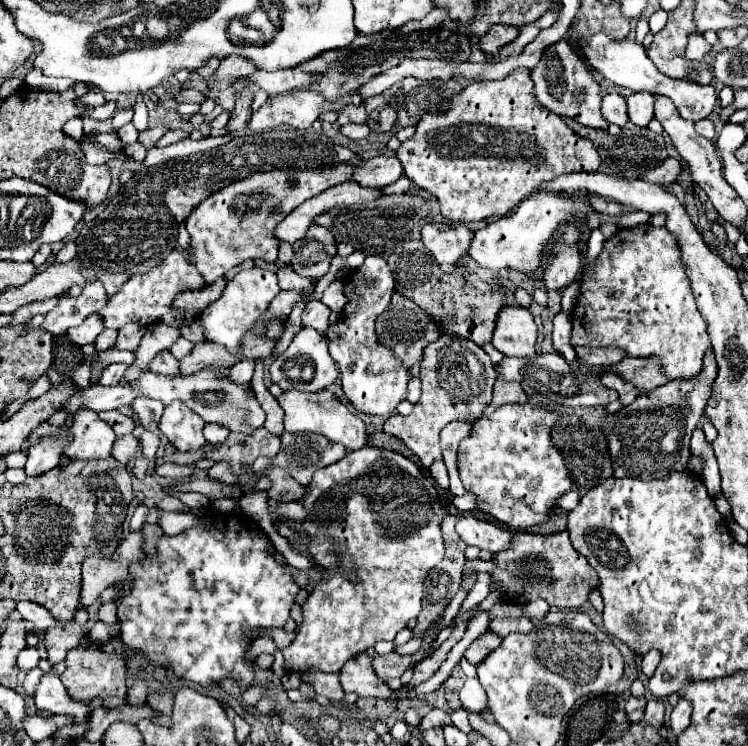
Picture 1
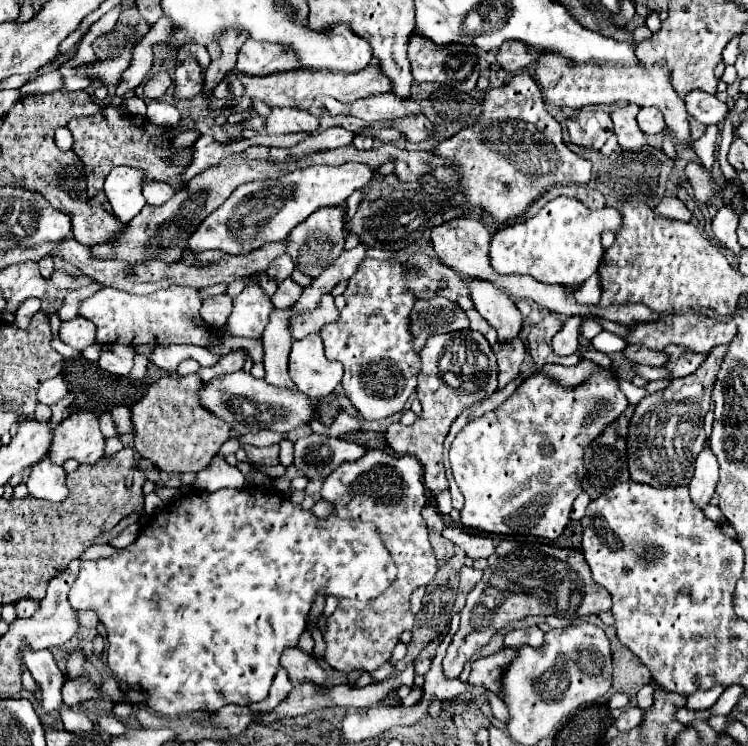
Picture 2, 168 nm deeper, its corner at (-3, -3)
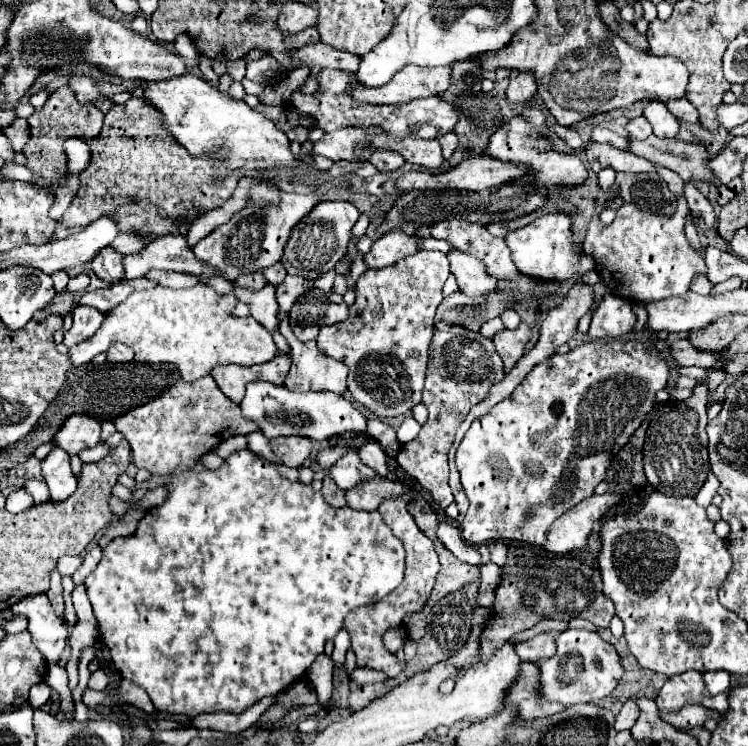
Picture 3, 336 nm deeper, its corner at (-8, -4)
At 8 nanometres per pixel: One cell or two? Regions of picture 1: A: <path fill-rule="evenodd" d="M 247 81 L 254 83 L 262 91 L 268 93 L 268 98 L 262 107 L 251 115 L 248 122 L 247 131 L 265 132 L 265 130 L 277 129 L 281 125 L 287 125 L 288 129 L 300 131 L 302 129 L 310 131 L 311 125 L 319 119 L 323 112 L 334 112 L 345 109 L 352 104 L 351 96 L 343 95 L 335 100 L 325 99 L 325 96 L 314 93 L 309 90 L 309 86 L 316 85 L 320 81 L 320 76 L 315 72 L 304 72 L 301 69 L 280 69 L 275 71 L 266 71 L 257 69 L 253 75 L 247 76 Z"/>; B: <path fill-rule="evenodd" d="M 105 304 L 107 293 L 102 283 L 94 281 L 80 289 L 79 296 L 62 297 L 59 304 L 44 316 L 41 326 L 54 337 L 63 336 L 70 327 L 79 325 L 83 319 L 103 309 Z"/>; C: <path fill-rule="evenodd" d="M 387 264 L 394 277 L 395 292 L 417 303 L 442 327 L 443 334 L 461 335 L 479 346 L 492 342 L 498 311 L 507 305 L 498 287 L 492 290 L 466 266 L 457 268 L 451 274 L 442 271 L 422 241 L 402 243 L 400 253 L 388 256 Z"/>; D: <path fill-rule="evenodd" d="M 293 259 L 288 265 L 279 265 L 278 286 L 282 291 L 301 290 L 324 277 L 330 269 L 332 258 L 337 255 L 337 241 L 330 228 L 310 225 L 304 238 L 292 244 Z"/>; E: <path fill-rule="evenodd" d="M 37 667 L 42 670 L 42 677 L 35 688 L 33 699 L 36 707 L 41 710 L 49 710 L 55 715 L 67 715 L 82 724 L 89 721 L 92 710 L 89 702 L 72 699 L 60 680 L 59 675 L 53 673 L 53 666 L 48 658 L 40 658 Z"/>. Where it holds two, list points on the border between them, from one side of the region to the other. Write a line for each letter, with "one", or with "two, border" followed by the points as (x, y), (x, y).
A: two, border (307, 89), (285, 90), (268, 97)
B: one
C: one
D: two, border (288, 265), (302, 276), (309, 277), (312, 280)
E: one

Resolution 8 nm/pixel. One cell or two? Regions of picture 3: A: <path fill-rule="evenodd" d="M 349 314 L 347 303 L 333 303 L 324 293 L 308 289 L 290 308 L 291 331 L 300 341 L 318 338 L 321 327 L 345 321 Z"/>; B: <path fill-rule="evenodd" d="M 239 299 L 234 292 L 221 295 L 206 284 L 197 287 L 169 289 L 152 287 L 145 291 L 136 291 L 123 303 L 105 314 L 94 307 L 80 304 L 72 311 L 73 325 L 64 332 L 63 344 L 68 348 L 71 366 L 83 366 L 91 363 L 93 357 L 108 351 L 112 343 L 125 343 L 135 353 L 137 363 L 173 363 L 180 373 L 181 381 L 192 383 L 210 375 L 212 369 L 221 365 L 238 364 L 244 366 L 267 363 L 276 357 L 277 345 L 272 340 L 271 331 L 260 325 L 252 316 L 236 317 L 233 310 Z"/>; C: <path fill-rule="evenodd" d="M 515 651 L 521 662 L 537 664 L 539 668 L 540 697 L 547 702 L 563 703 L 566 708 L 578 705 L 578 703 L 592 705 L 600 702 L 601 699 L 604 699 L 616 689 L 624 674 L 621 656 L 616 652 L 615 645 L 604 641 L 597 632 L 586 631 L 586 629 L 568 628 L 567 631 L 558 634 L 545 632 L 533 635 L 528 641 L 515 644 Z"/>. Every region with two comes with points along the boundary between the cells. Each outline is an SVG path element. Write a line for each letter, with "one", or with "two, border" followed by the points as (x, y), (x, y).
A: one
B: two, border (106, 314), (100, 325), (88, 338), (68, 348)
C: two, border (556, 633), (554, 638), (556, 646), (555, 655), (544, 658), (537, 664)

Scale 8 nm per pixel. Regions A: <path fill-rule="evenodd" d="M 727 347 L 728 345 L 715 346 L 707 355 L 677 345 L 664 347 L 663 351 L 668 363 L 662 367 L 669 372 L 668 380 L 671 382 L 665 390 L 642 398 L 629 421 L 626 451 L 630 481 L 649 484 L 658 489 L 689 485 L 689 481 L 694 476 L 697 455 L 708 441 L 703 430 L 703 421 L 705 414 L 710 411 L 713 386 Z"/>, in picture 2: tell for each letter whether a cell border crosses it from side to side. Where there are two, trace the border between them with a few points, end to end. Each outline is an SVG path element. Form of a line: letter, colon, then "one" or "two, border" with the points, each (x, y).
A: two, border (706, 355), (704, 360), (691, 373), (671, 381)

